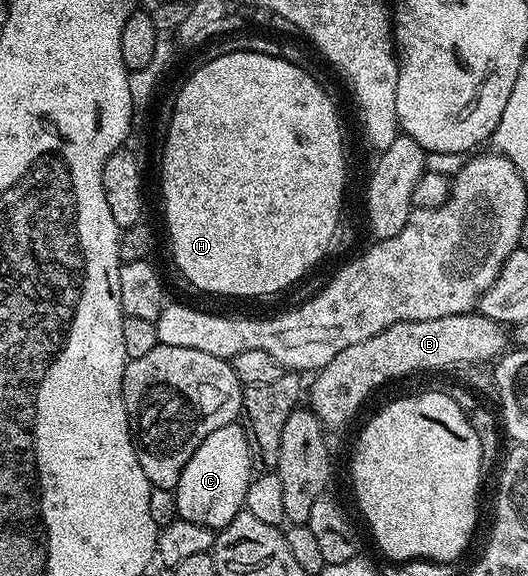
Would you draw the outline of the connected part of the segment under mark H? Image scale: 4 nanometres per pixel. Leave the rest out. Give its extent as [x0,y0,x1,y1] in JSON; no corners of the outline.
[161,50,346,298]

